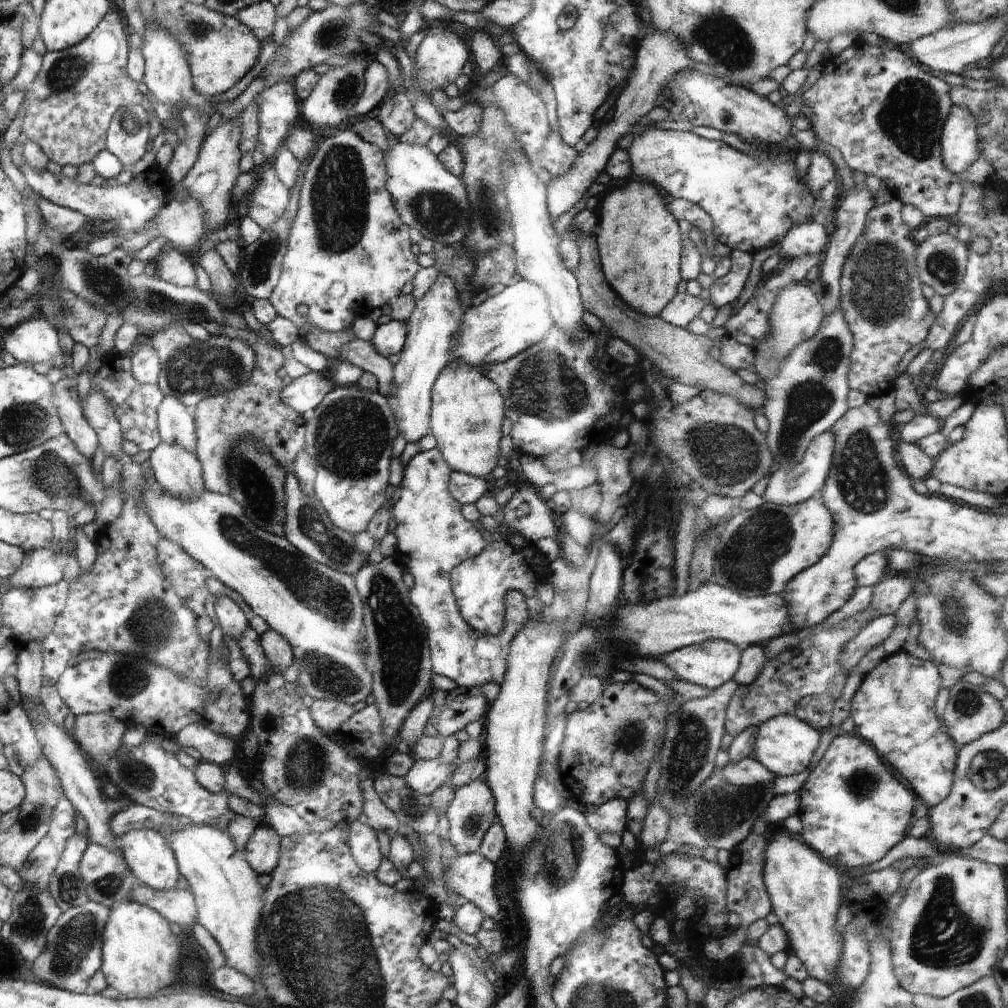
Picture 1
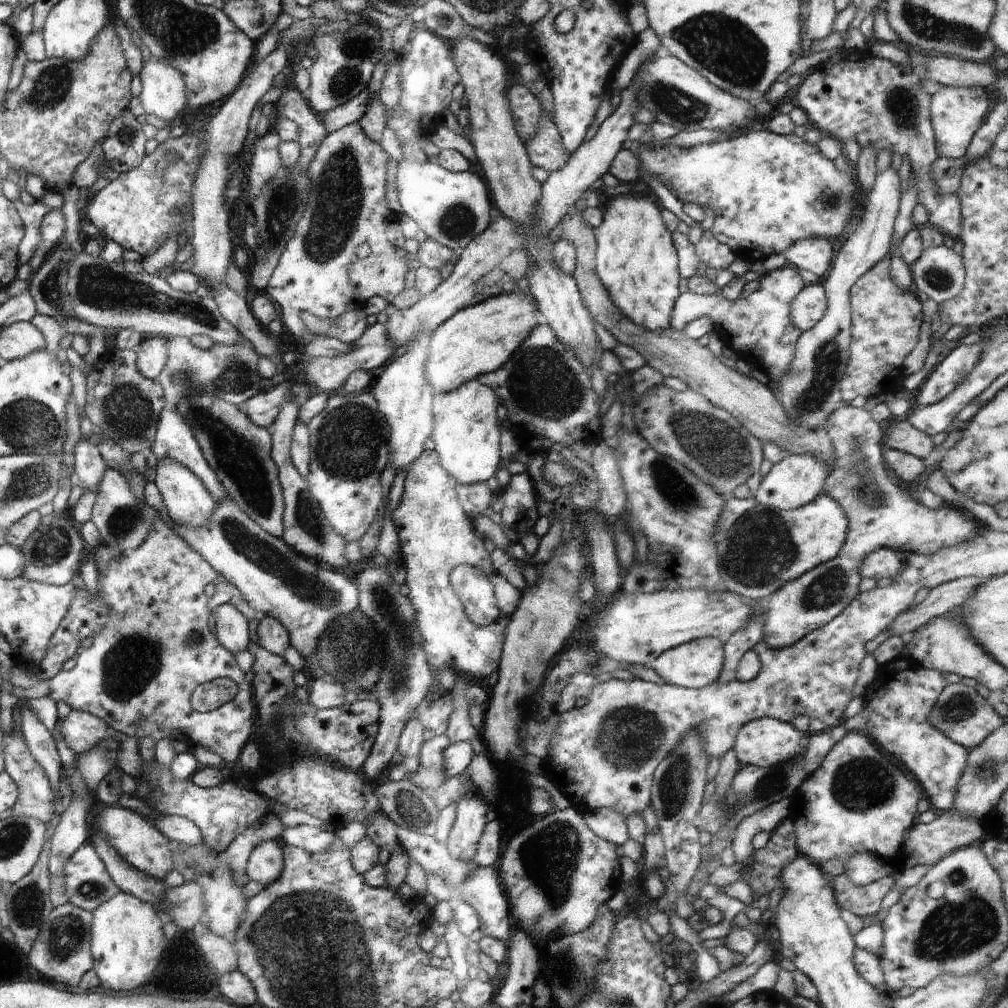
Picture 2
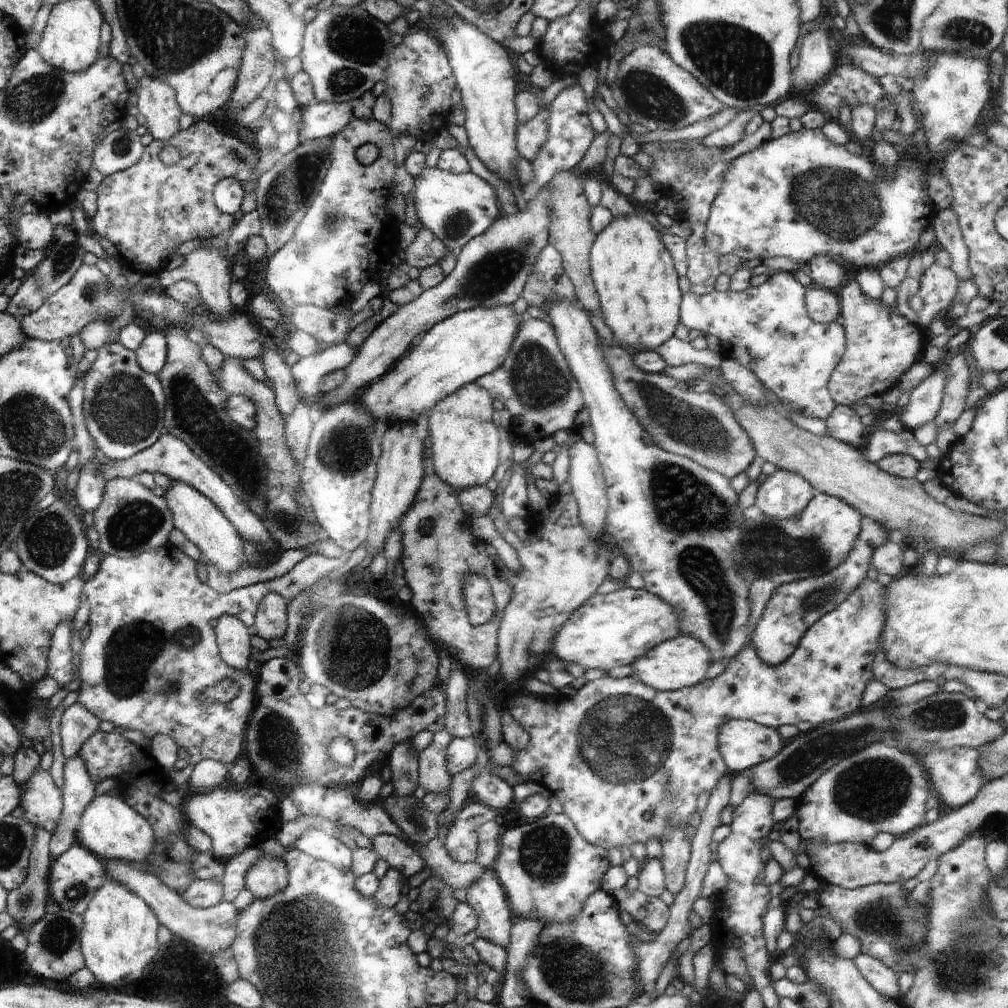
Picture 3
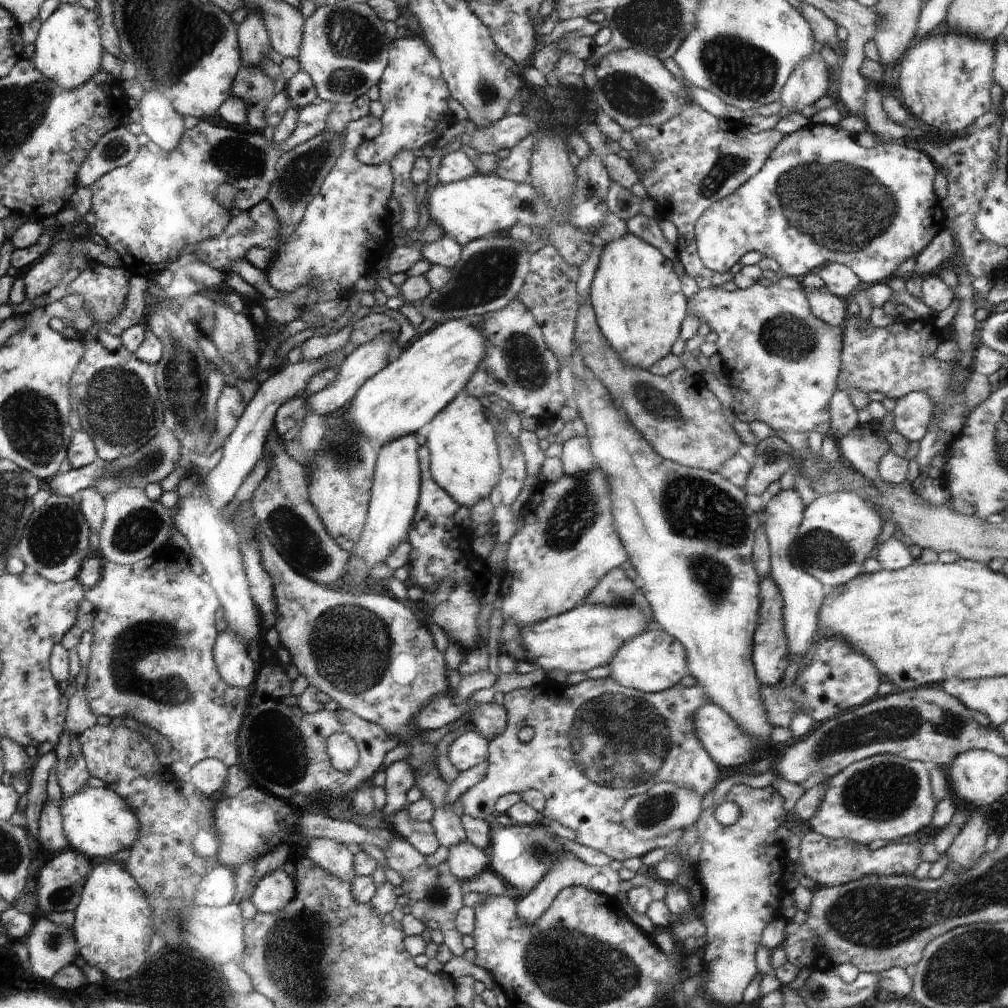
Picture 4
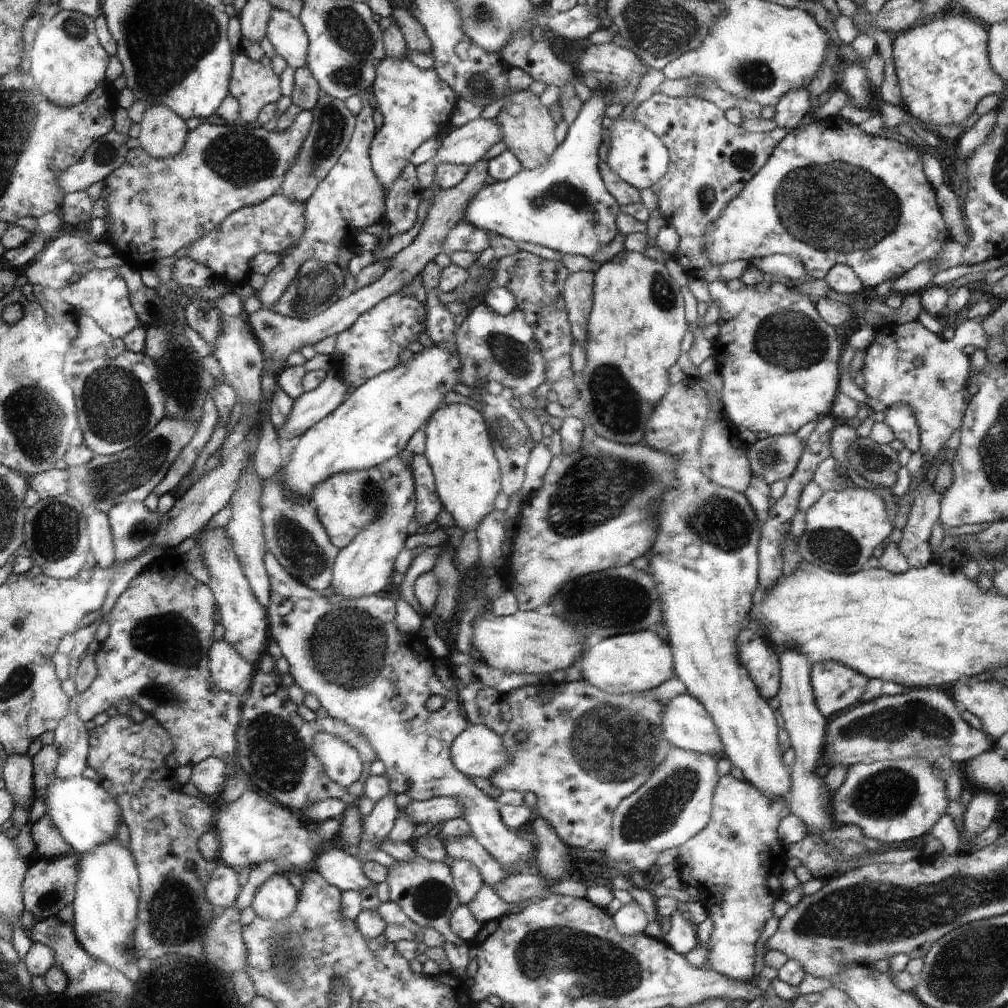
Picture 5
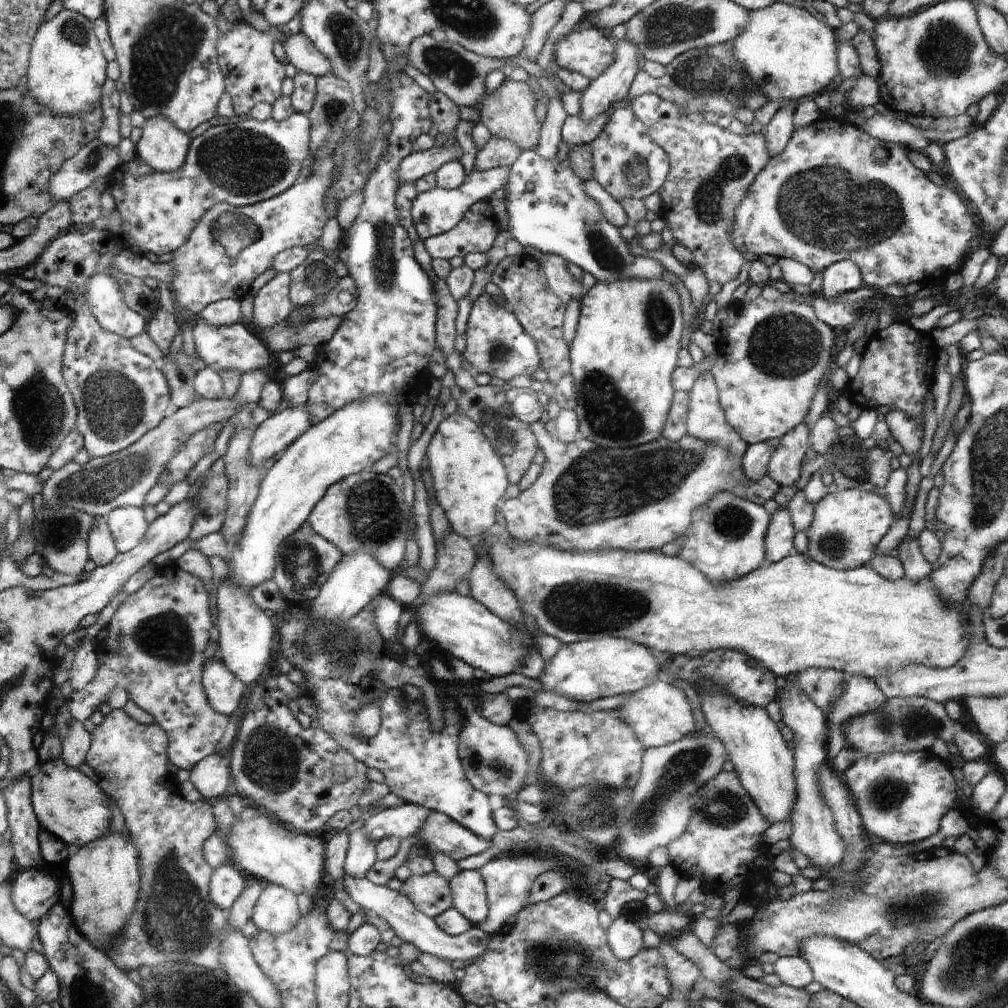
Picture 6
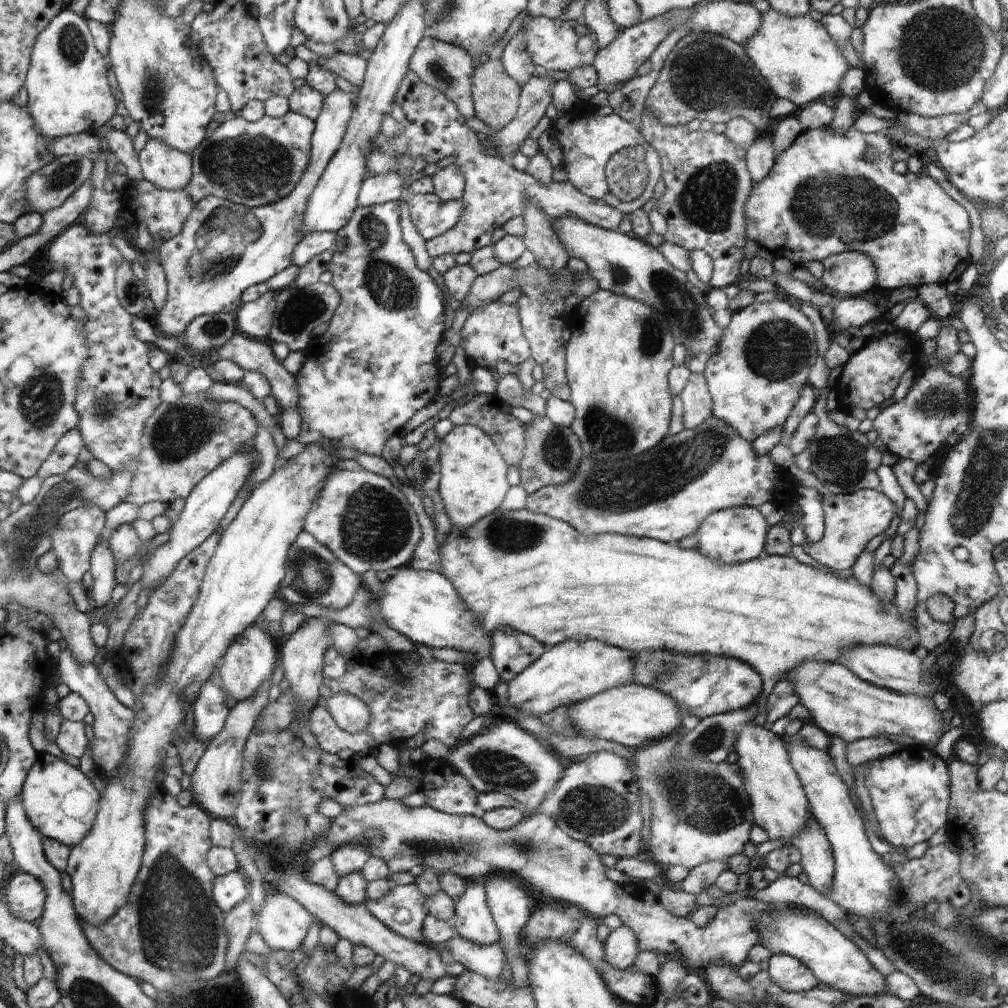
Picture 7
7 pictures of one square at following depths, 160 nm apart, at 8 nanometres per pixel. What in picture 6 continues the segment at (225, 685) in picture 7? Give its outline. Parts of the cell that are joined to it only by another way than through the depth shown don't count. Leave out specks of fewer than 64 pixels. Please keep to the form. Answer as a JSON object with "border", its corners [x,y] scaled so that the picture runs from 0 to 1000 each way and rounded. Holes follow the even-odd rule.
{"border":[[[226,572],[218,577],[214,587],[216,607],[217,644],[222,659],[244,681],[258,676],[257,671],[271,653],[275,643],[275,623],[271,613],[266,612],[246,586],[235,582]]]}

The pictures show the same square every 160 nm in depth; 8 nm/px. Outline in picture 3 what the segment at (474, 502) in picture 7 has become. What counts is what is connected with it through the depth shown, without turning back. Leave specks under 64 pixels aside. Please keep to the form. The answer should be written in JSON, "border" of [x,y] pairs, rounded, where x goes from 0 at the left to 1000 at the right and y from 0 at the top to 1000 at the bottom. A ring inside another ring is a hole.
{"border":[[[470,378],[436,397],[424,414],[432,470],[453,488],[482,481],[495,461],[496,436],[488,418],[489,399],[490,394]]]}

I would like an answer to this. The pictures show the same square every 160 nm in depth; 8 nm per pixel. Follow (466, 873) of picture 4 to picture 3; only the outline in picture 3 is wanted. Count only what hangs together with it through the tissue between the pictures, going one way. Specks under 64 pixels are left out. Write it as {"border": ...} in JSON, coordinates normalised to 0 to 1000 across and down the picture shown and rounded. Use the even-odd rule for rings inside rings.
{"border":[[[463,797],[454,805],[444,823],[440,839],[444,847],[457,856],[470,856],[473,852],[475,833],[472,822],[492,805],[480,797]]]}

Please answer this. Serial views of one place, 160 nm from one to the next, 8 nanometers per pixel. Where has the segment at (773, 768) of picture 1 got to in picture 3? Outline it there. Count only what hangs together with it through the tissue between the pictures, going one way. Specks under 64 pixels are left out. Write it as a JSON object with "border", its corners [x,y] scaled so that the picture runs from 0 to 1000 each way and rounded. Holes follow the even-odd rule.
{"border":[[[726,713],[713,721],[712,738],[724,768],[729,770],[771,750],[779,736],[769,722]]]}

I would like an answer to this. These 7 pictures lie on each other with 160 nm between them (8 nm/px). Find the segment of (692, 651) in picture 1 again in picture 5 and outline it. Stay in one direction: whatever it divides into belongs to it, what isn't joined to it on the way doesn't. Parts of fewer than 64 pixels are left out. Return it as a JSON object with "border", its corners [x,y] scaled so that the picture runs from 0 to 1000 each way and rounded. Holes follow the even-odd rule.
{"border":[[[649,624],[619,628],[596,636],[588,636],[578,647],[577,653],[569,660],[577,665],[577,674],[582,678],[609,688],[635,688],[655,681],[669,670],[666,641]]]}

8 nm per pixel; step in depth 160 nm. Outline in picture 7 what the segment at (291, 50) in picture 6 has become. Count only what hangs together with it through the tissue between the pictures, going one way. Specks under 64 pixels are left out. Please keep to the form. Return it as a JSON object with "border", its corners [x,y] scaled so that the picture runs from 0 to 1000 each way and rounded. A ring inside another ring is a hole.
{"border":[[[334,50],[327,58],[312,54],[314,63],[330,71],[333,75],[345,79],[351,85],[358,86],[364,68],[364,57],[359,54],[341,53]]]}

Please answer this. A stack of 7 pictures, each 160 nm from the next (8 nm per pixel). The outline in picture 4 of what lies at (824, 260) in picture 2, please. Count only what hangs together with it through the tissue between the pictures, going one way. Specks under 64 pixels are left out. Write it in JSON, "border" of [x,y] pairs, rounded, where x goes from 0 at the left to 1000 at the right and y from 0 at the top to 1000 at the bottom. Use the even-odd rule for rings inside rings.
{"border":[[[833,261],[818,262],[810,271],[817,278],[817,287],[838,299],[844,297],[847,288],[855,285],[854,278],[845,270],[845,267]]]}

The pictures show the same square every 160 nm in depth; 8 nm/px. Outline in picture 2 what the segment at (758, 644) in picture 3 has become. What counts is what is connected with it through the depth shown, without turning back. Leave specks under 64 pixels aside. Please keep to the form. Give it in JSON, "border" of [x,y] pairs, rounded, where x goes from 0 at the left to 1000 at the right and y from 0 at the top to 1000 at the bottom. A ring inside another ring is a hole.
{"border":[[[836,401],[820,414],[817,424],[825,438],[827,463],[824,464],[823,470],[817,477],[815,489],[833,499],[842,516],[842,523],[831,552],[809,562],[791,574],[779,577],[759,595],[760,607],[756,619],[757,636],[769,644],[791,638],[808,624],[815,623],[828,614],[851,591],[855,557],[864,548],[881,543],[886,547],[897,546],[897,548],[924,551],[938,543],[961,539],[973,530],[973,526],[980,525],[960,508],[940,499],[932,504],[923,505],[908,496],[899,485],[895,485],[881,465],[876,453],[878,440],[873,421],[857,404]]]}

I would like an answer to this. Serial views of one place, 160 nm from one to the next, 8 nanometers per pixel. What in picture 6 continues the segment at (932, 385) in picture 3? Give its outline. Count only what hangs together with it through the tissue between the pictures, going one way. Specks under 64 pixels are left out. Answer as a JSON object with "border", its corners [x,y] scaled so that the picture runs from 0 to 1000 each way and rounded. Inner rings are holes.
{"border":[[[885,406],[879,412],[878,418],[884,432],[895,441],[897,449],[907,453],[913,445],[917,434],[910,417],[894,407]]]}

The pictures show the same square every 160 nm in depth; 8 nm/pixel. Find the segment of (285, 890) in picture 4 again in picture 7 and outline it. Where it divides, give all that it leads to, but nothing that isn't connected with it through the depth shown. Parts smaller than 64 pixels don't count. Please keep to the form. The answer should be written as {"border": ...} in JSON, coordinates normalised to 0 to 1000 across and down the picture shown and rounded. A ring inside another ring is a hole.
{"border":[[[266,883],[253,909],[252,924],[257,925],[267,940],[293,943],[298,941],[311,909],[291,891]]]}

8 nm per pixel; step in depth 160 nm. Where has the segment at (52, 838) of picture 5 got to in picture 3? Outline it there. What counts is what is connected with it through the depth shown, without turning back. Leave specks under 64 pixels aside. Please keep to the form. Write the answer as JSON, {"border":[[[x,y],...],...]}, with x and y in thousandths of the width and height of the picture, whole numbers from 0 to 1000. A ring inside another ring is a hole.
{"border":[[[40,762],[20,782],[19,800],[24,803],[26,813],[37,820],[54,826],[60,812],[63,796],[61,783],[56,781],[51,764]]]}

